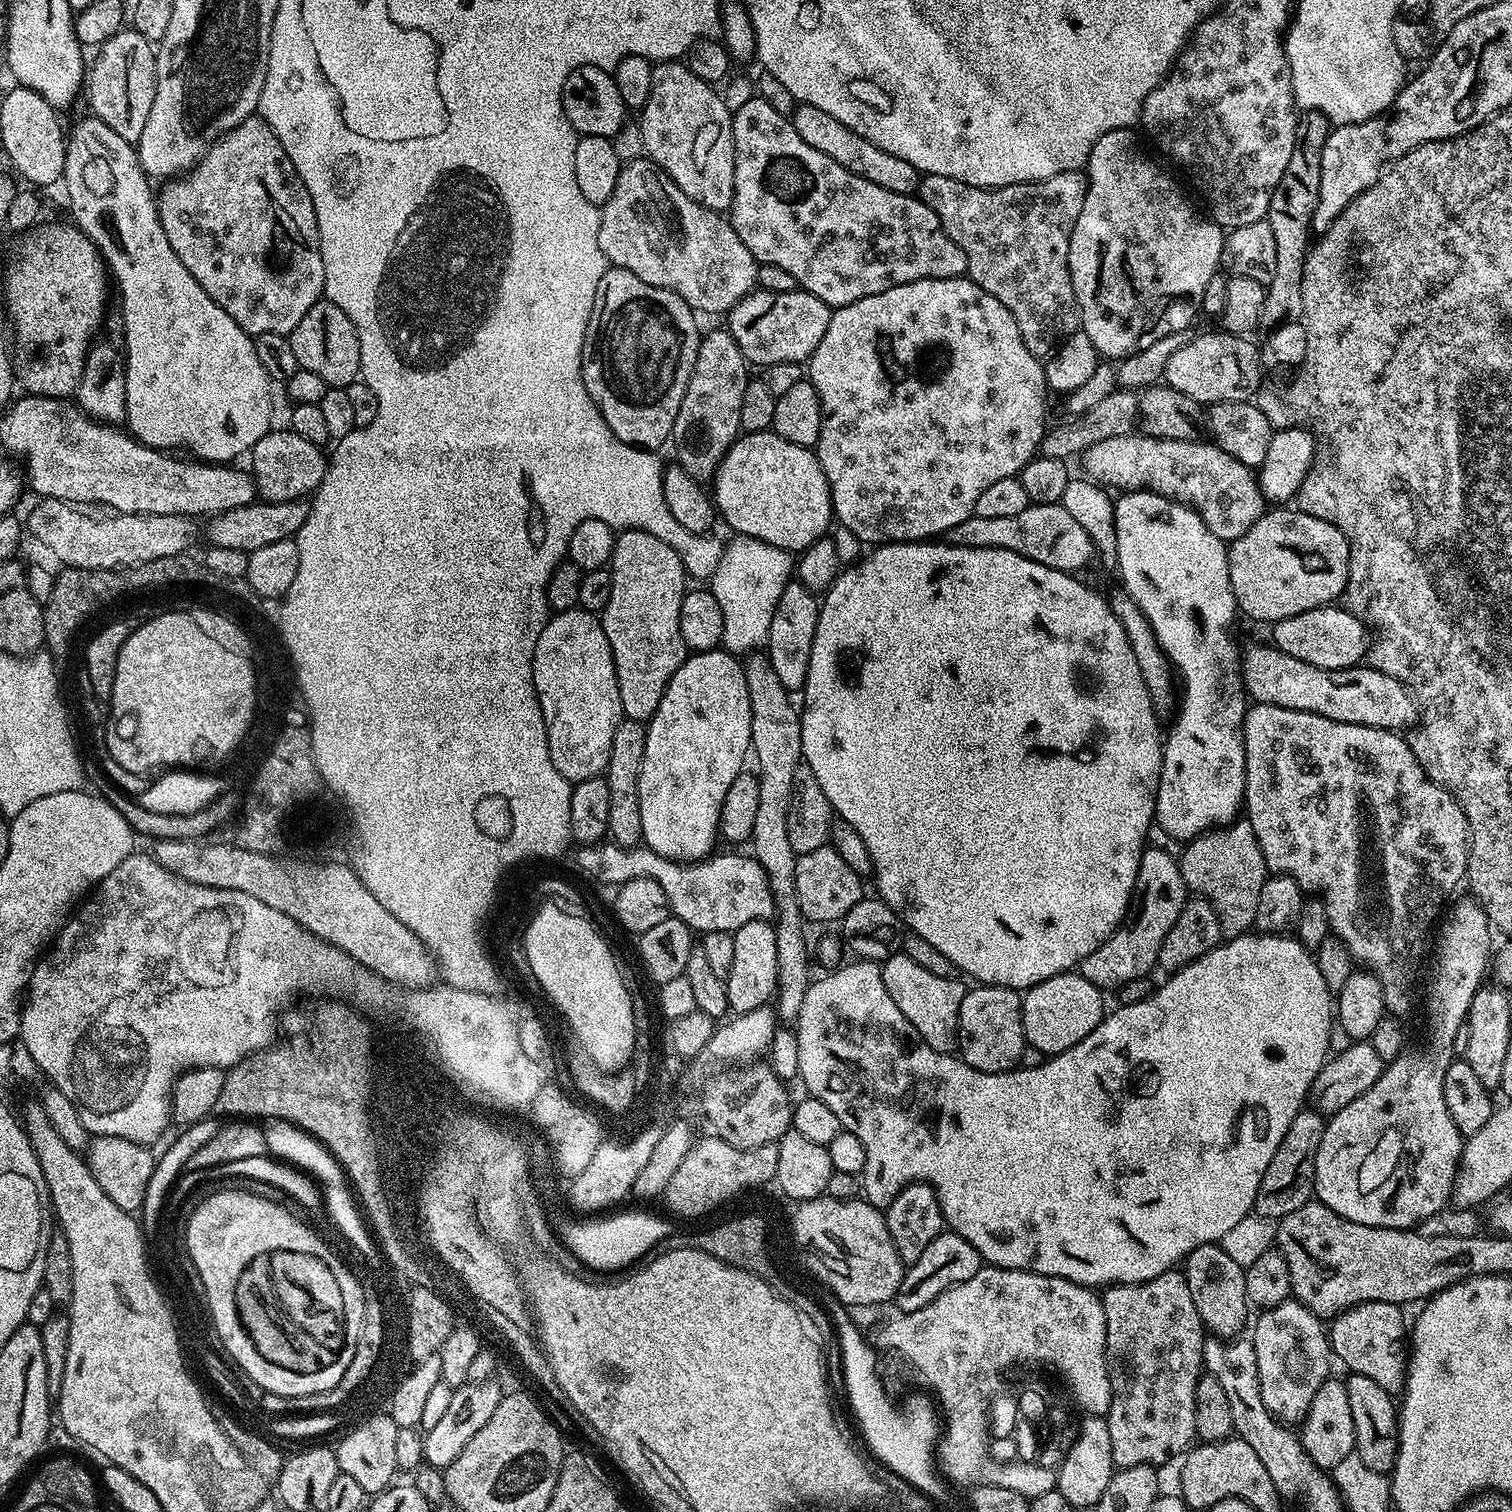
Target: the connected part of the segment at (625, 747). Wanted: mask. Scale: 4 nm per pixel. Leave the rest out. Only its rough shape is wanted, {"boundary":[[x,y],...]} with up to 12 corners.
{"boundary":[[624,718],[614,733],[606,779],[608,836],[635,848],[644,839],[638,778],[645,721]]}

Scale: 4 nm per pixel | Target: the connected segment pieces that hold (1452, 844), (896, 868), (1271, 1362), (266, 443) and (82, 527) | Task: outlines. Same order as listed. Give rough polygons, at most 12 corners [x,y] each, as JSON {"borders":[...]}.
{"borders":[[[1253,703],[1269,873],[1412,1004],[1465,879],[1460,803],[1396,730]],[[889,542],[803,763],[980,986],[1123,924],[1162,728],[1107,595]],[[1295,1298],[1251,1325],[1266,1410],[1296,1426],[1329,1379],[1321,1317]],[[270,430],[252,448],[261,501],[315,493],[326,456],[290,430]],[[66,500],[26,528],[61,565],[128,568],[187,553],[190,516],[104,514]]]}

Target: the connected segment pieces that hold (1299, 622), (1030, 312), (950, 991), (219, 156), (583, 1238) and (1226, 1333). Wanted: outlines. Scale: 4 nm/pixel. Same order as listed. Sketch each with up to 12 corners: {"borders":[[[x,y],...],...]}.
{"borders":[[[1342,606],[1275,621],[1279,652],[1322,670],[1355,668],[1369,629]],[[1083,171],[1001,188],[921,175],[967,275],[1041,358],[1080,328]],[[895,952],[886,994],[926,1046],[955,1053],[960,978],[938,978]],[[258,114],[159,189],[166,242],[255,338],[324,294],[314,202]],[[646,1212],[555,1217],[584,1265],[620,1270],[672,1232]],[[1219,1243],[1183,1261],[1205,1329],[1236,1338],[1249,1323],[1244,1268]]]}

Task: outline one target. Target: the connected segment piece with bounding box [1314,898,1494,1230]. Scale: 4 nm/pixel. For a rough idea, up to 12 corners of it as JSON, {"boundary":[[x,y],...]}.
{"boundary":[[1475,899],[1447,909],[1428,1041],[1327,1121],[1315,1199],[1362,1226],[1449,1207],[1465,1137],[1443,1083],[1490,972]]}

